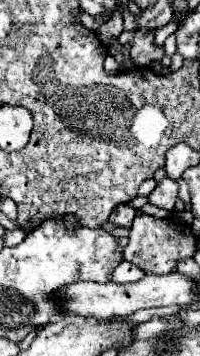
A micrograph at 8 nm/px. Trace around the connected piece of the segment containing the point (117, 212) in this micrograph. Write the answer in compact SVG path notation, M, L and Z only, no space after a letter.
M119 204L119 206L113 210L109 222L117 224L117 226L121 226L121 228L131 228L133 218L135 218L135 208L129 206L129 204Z

